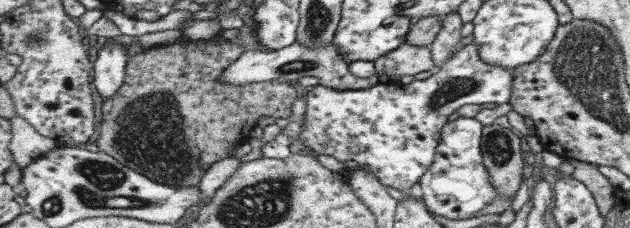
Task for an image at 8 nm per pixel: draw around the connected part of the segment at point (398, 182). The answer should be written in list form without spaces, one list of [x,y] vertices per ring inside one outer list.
[[[471,43],[465,46],[462,49],[458,49],[456,53],[452,56],[450,60],[448,60],[444,65],[442,65],[439,69],[435,70],[434,73],[424,79],[424,80],[413,80],[408,84],[400,84],[400,83],[376,83],[375,87],[369,89],[360,89],[356,91],[338,91],[338,89],[332,89],[330,87],[324,87],[320,83],[318,86],[314,87],[312,91],[310,91],[306,96],[307,101],[307,116],[304,116],[304,129],[299,133],[299,139],[301,139],[302,150],[317,152],[319,155],[327,155],[332,156],[336,160],[340,162],[344,162],[346,166],[348,166],[348,170],[345,170],[345,173],[351,176],[351,174],[357,169],[368,168],[371,169],[378,179],[384,184],[394,189],[398,189],[401,192],[418,190],[418,183],[422,181],[423,175],[427,173],[432,164],[434,164],[435,156],[437,155],[437,147],[440,145],[442,138],[442,131],[445,126],[447,126],[448,117],[452,115],[452,113],[457,113],[462,109],[463,106],[468,105],[484,105],[484,104],[496,104],[502,105],[503,103],[509,103],[510,99],[512,99],[512,95],[514,95],[514,83],[515,83],[515,75],[513,74],[514,68],[509,69],[509,67],[502,67],[501,65],[490,65],[486,63],[480,57],[479,45],[477,43]]]

